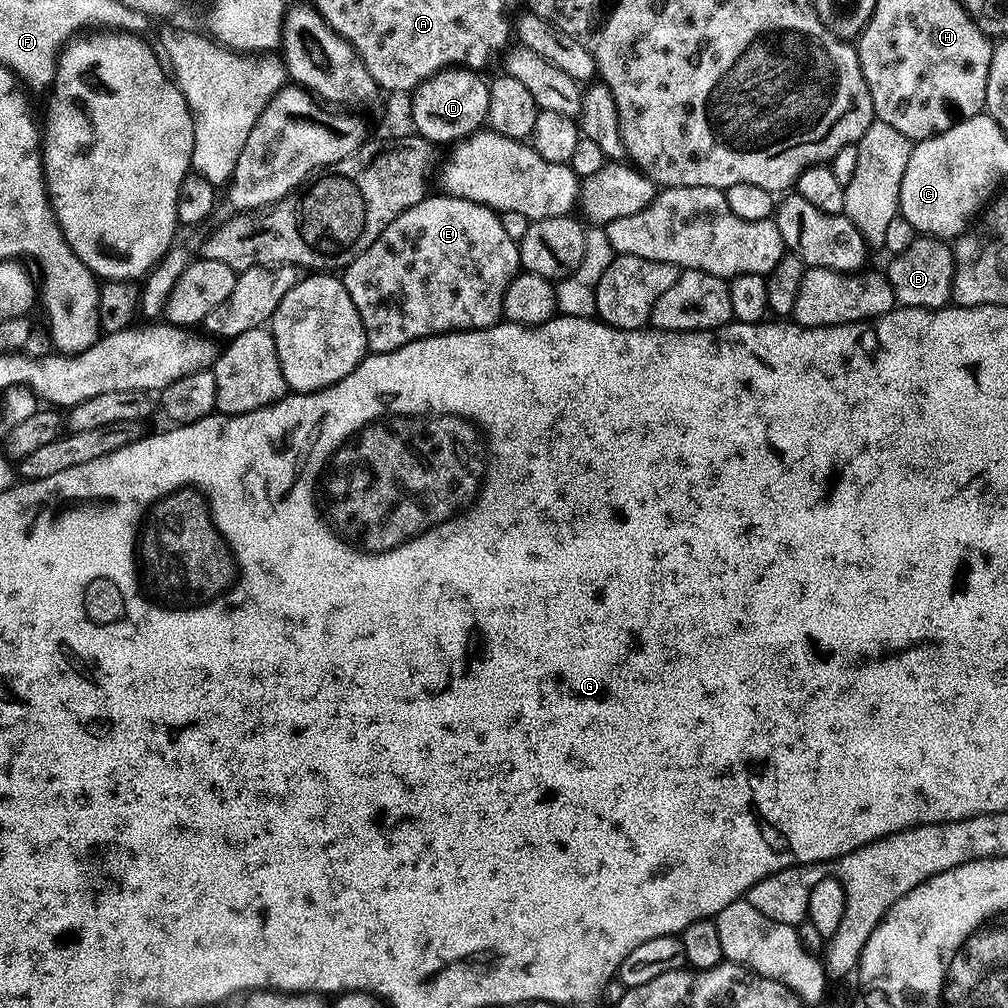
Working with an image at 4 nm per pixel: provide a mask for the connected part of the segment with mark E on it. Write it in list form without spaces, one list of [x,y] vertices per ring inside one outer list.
[[[425,195],[422,202],[398,214],[374,243],[343,269],[344,285],[362,318],[372,352],[393,352],[415,340],[446,332],[491,328],[501,319],[506,290],[521,271],[519,243],[502,230],[500,217],[493,209],[457,196],[439,195]]]

